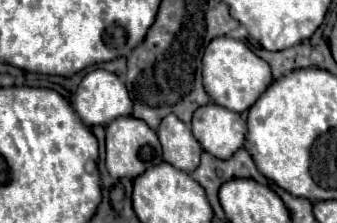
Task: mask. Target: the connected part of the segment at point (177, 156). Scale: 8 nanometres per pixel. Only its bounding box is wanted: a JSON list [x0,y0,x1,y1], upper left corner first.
[158,115,202,173]

